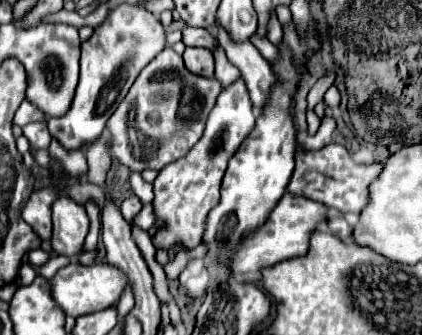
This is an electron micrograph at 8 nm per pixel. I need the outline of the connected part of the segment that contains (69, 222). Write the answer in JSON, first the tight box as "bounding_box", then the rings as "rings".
{"bounding_box":[52,194,88,258],"rings":[[[60,194],[60,198],[56,198],[52,204],[52,224],[52,248],[58,254],[66,254],[72,258],[82,254],[84,238],[88,234],[88,216],[84,206]]]}

